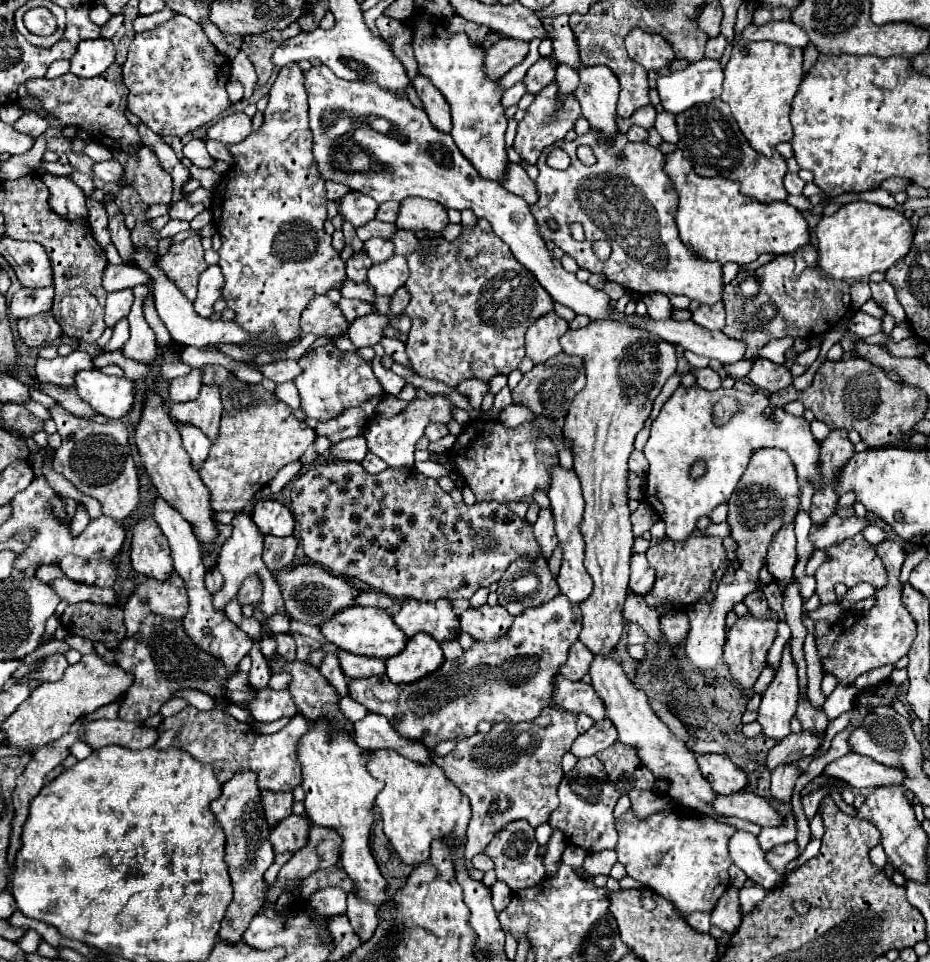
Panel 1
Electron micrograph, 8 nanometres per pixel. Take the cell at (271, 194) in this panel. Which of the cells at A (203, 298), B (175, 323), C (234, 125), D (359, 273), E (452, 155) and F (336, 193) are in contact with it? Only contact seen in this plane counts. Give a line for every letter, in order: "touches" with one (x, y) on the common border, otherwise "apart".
A: touches (224, 278)
B: touches (244, 330)
C: touches (241, 140)
D: touches (345, 270)
E: touches (310, 131)
F: touches (325, 191)

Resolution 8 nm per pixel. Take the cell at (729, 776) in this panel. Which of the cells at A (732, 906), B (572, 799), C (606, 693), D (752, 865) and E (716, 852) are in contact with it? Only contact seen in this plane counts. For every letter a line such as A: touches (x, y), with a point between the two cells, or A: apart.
A: apart
B: apart
C: touches (703, 776)
D: apart
E: apart

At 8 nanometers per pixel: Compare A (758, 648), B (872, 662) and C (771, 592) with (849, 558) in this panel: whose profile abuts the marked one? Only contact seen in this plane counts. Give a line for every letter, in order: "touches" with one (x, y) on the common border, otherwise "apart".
A: apart
B: touches (883, 565)
C: apart

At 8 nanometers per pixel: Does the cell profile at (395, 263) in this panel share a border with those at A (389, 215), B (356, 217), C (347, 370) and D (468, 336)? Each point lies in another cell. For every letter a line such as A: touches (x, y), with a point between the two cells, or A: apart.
A: apart
B: apart
C: apart
D: touches (408, 270)

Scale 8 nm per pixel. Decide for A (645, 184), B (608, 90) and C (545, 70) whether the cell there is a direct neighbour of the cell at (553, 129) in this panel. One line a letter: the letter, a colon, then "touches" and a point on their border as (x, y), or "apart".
A: touches (540, 153)
B: touches (578, 102)
C: touches (544, 86)

